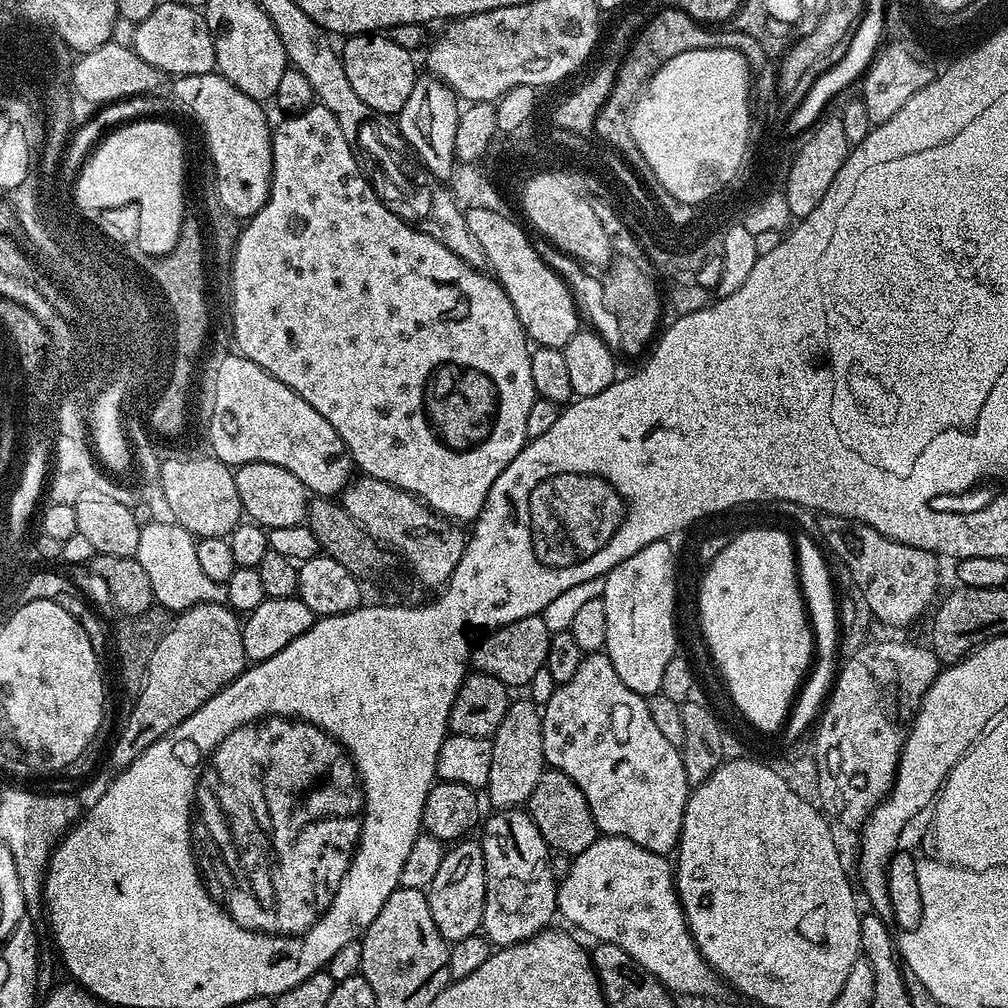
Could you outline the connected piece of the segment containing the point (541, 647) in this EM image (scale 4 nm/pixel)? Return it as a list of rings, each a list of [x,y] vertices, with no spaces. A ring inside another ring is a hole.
[[[543,615],[518,618],[518,622],[510,622],[501,628],[491,629],[483,637],[484,640],[472,650],[471,667],[482,674],[490,674],[490,678],[498,678],[498,682],[507,684],[509,689],[528,686],[534,674],[547,662],[547,650],[553,633],[549,632]]]

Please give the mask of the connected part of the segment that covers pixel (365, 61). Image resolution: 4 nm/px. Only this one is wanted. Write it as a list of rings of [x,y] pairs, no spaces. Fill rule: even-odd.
[[[353,34],[343,44],[346,78],[350,78],[350,86],[354,86],[358,98],[362,98],[373,113],[398,114],[402,106],[406,106],[406,98],[410,98],[410,90],[414,90],[418,78],[413,53],[398,46],[388,34]]]

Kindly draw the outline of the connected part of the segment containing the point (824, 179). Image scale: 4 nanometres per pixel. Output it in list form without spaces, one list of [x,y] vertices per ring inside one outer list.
[[[832,114],[829,120],[822,121],[818,126],[816,124],[806,137],[808,141],[795,149],[795,156],[789,167],[789,176],[785,182],[784,206],[787,215],[792,218],[799,218],[814,211],[814,206],[822,202],[826,190],[830,190],[830,182],[838,178],[838,170],[842,170],[850,154],[850,145],[846,133],[842,131],[839,115]]]

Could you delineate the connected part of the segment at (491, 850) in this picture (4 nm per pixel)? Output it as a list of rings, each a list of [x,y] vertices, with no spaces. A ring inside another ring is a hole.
[[[522,808],[499,809],[485,819],[480,837],[487,890],[481,920],[483,935],[495,947],[508,947],[545,931],[557,913],[558,881],[551,869],[550,849],[532,816]]]

